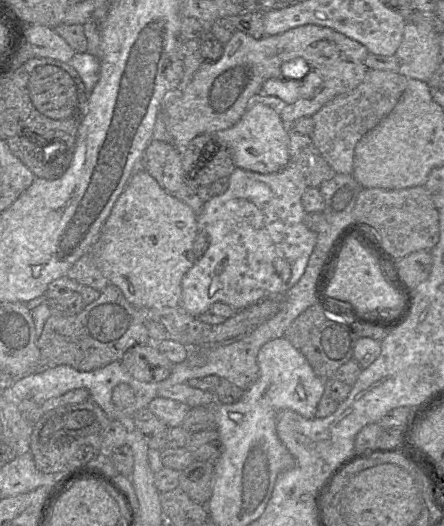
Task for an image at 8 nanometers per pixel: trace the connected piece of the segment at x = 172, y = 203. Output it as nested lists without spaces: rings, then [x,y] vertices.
[[[138,168],[116,200],[90,252],[96,267],[109,283],[118,287],[125,299],[140,310],[180,307],[182,279],[196,263],[193,244],[199,233],[197,214],[186,203],[165,191],[143,168]]]

